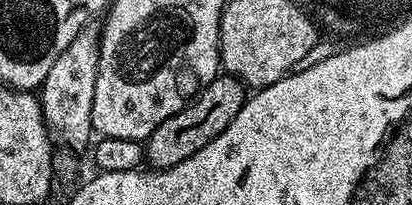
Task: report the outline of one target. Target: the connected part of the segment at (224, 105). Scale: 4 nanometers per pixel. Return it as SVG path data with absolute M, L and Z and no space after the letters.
M218 74L196 99L192 99L179 113L167 117L167 121L163 121L163 125L159 125L159 129L155 129L155 133L144 140L148 166L153 169L174 167L179 165L179 161L191 157L191 153L199 153L203 145L215 141L215 137L219 137L219 133L223 133L223 129L227 129L227 125L235 121L246 98L247 88L244 83L240 83L234 75Z

